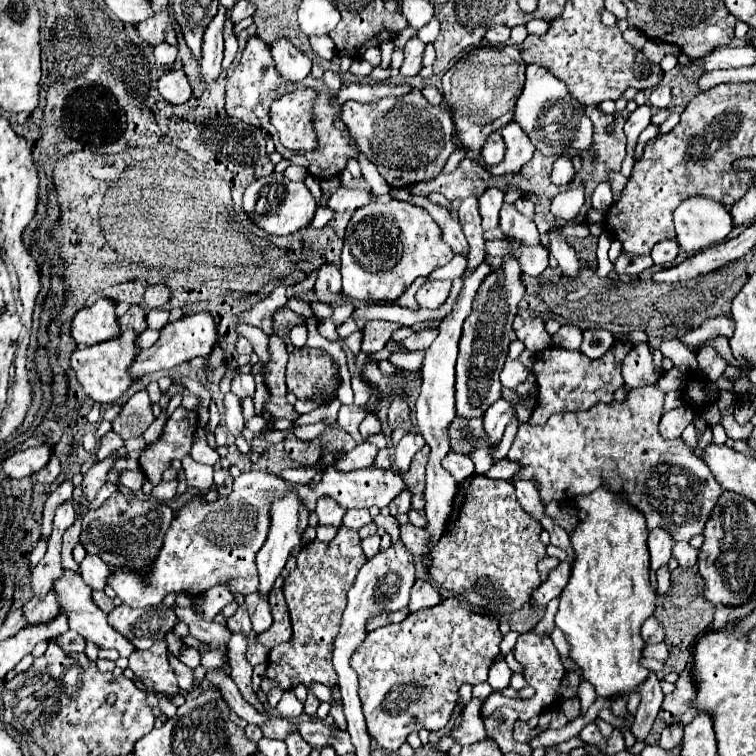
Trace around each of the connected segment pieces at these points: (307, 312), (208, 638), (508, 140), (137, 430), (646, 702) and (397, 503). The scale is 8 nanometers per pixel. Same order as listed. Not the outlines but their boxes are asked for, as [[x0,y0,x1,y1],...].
[[286,299,321,326],[172,605,232,649],[475,121,534,175],[112,391,154,441],[632,673,664,741],[390,491,410,515]]

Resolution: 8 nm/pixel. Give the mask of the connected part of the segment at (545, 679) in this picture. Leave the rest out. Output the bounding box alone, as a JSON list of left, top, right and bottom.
[480,631,566,721]

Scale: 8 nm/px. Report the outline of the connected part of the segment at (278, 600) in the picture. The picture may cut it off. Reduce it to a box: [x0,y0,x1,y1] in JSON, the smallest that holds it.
[256,587,292,649]

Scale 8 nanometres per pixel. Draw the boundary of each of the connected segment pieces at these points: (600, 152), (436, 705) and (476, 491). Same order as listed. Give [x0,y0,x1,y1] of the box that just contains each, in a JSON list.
[[584,107,630,211],[352,597,500,751],[430,475,546,615]]

